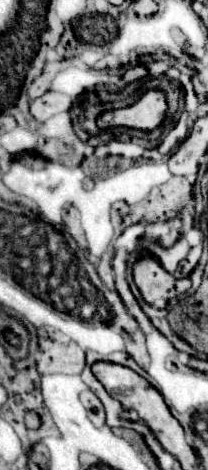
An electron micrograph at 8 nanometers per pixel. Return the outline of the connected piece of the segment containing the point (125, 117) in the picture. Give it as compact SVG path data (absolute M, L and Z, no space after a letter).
M157 89L147 91L137 103L123 107L123 109L111 109L99 115L97 125L99 129L106 130L109 127L131 127L141 131L153 131L161 125L167 111L165 95Z

